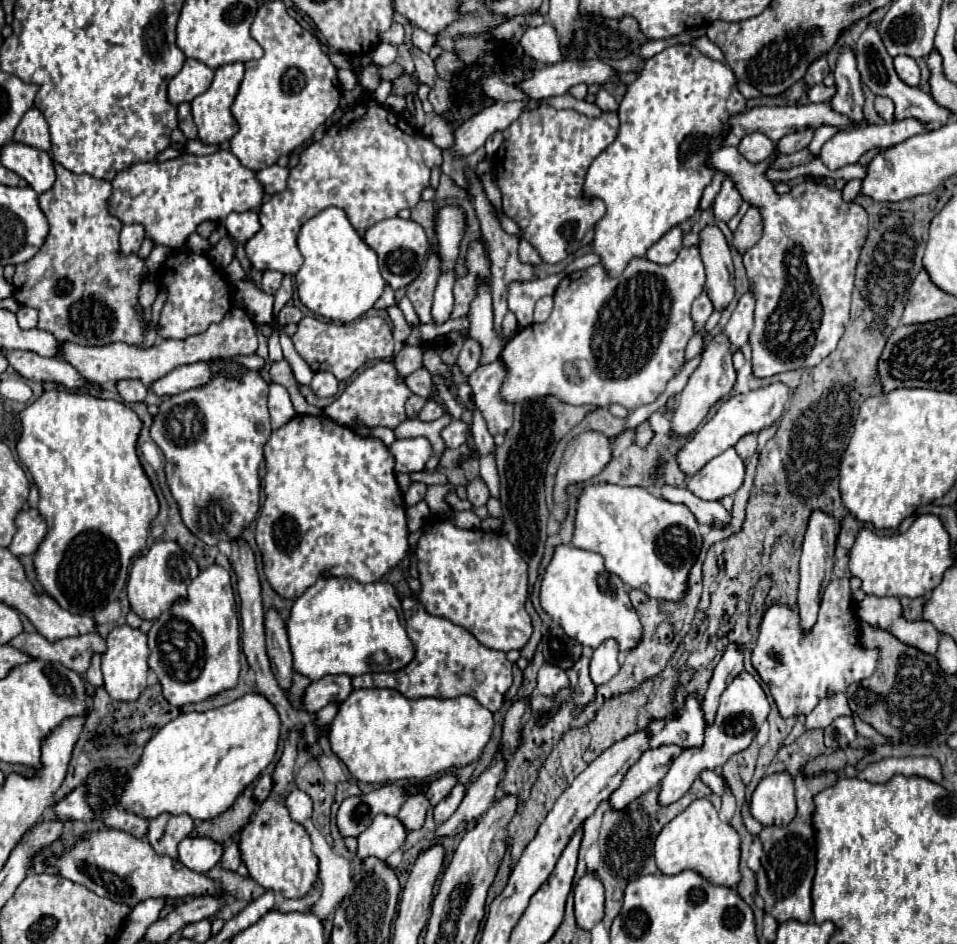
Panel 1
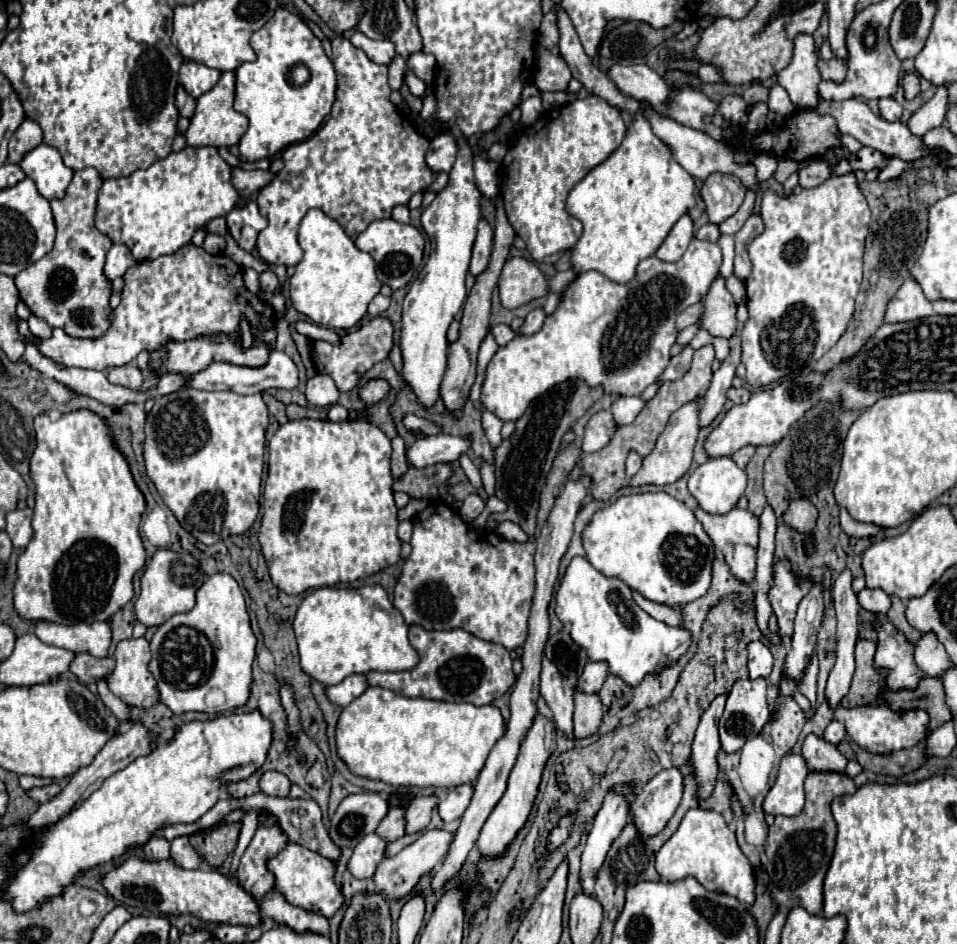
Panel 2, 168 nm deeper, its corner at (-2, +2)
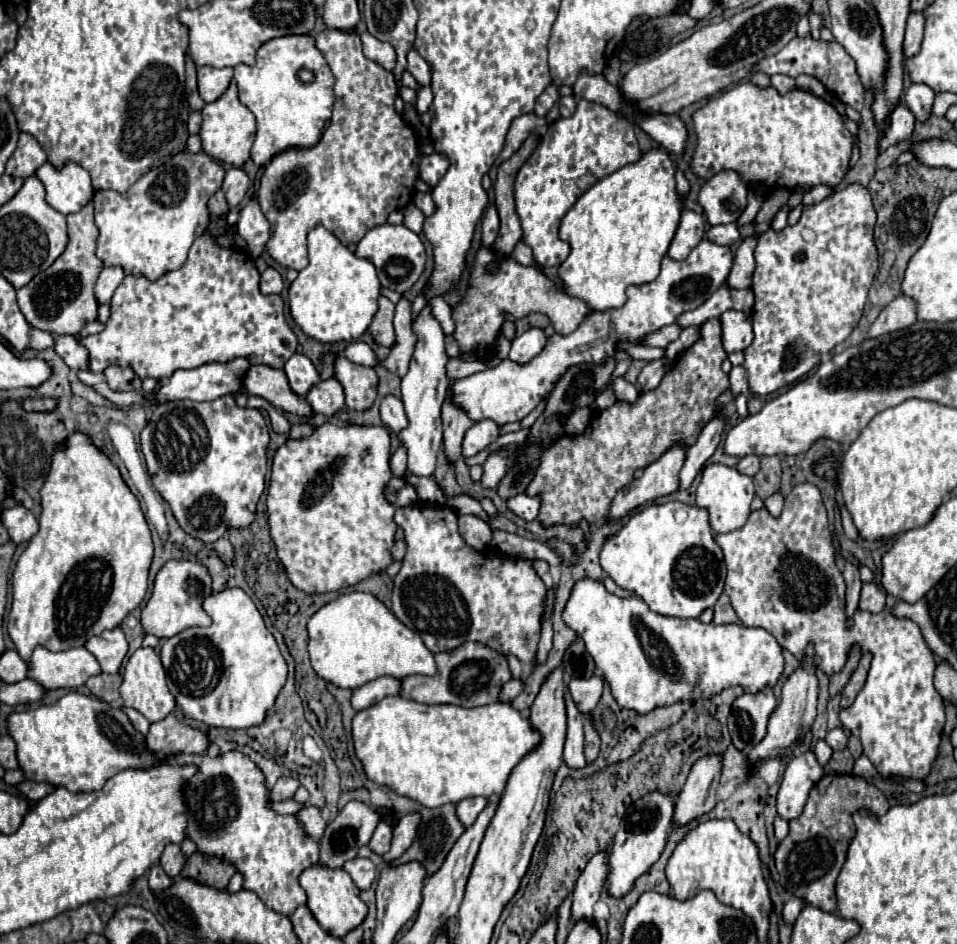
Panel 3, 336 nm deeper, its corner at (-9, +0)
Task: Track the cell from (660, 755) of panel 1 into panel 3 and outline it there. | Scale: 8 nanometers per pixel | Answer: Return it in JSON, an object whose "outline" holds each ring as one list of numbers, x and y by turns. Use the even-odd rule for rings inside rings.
{"outline":[[608,849,594,853,590,857,590,861,586,863,586,869,578,877,576,887,574,887,572,923,582,919,582,917,586,917,586,919,592,917,594,903,598,901,598,897,604,889,606,877,608,877,608,857,610,857]]}

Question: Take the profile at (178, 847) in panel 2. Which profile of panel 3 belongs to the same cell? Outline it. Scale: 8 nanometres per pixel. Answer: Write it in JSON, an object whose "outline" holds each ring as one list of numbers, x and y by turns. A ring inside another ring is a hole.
{"outline":[[170,843,170,845,164,849,164,853,160,855,160,863,162,863,164,871,166,871,172,879,176,879,176,877,180,875,182,867,186,865,186,855,182,853,180,845]]}

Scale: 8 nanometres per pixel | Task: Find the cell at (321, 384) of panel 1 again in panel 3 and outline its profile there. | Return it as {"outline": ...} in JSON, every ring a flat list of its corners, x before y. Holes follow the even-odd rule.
{"outline":[[332,377,326,381,318,381,306,395,306,401,310,403,312,411,322,415,336,415,344,409,344,389,342,385]]}

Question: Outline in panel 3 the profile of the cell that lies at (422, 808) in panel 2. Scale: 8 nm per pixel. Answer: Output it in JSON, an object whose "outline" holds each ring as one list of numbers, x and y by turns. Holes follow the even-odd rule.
{"outline":[[412,811,412,813,406,813,404,817,400,817,398,825,394,827,392,847,390,847,390,851,384,855,384,861,394,861,394,859,398,859,398,857,412,845,420,821,422,821,422,817,420,817,418,811]]}

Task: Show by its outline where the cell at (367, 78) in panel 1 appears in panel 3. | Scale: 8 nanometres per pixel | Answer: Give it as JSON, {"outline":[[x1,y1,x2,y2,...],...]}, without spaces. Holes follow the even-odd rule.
{"outline":[[326,29,322,33,316,35,316,47,320,49,320,53,326,57,332,73,336,75,336,85,334,85,334,93,336,93,336,101,334,101,334,113,332,113,332,119,330,119,330,125,324,129,322,133,322,139,314,145,314,147,290,147,288,151,276,155,264,169,264,175,262,175,262,181,260,181,260,207,266,215,266,219,270,221,270,227,272,227,272,235,270,235,270,241,266,243,266,249,270,253,270,257,286,267,286,269,304,269,308,265,308,249,306,249,306,235,310,229,314,229,316,225,324,225,328,231,332,231,346,247,356,247,356,243,374,227,378,225,384,225,388,215,400,207,400,201,404,197,404,205,408,205,412,201,412,195,414,195,414,185,416,185,416,179,420,177,420,159,422,159,422,153,418,149,418,143,416,143,416,137,414,137,414,131,402,121,402,117,396,113,394,109,394,99,398,95,396,91,396,81,394,81,394,75,392,71,386,71,382,65,378,65,376,61,364,57,362,53,362,41,356,33,344,33,344,31,336,31,336,29]]}

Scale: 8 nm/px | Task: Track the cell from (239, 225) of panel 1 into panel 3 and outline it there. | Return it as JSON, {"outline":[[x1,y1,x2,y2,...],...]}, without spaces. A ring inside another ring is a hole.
{"outline":[[252,197,240,211,240,221,236,225,238,235,248,243,252,257,258,257,264,251,266,241,270,239,270,223,260,211,258,197]]}

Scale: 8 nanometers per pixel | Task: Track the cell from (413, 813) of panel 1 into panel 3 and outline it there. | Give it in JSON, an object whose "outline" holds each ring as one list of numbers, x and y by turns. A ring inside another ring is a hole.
{"outline":[[382,821,382,823,376,827,374,837,370,839,368,847,370,847,372,851,376,851,378,855,384,855,384,853,390,849,390,843,392,843,392,833,394,833,392,825,388,825,386,821]]}

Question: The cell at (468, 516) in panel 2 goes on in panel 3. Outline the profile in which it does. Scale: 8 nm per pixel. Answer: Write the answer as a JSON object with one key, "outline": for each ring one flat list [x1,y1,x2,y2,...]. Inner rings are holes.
{"outline":[[460,515,458,517,458,527,460,527,460,535,464,535,464,541,480,551,488,549,492,543,492,529,490,525,476,517,476,515]]}

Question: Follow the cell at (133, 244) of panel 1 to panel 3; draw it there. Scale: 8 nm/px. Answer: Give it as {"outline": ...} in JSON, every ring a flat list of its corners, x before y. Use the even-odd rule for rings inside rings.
{"outline":[[104,267,96,281,96,299,98,303,110,303,114,291,124,281,126,273,122,267]]}

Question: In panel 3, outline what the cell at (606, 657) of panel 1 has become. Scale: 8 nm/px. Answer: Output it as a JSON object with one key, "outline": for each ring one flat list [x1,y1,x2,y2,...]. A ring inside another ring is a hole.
{"outline":[[592,675,590,679,572,679,568,683,568,689,570,689,570,695,576,701,578,709,582,713,590,713,602,697,604,679,596,677,596,675]]}

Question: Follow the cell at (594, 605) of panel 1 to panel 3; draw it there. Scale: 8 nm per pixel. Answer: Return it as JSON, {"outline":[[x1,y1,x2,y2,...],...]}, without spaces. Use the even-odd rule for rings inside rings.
{"outline":[[582,577,576,581,562,619,572,631,576,631,584,639,586,651,592,655,606,683,610,683,612,695,616,697,618,705,634,709,638,713,648,713,652,711,652,707,676,703,682,699,700,699,700,695,712,697,730,685,742,685,744,691,756,693,766,685,774,687,784,669,782,647,768,631,760,627,714,625,714,623,704,625,698,619,666,617,654,613,638,597,622,599,608,593,600,579]]}

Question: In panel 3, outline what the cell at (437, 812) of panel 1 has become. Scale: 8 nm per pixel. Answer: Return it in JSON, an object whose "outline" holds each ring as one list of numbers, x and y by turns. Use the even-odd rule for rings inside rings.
{"outline":[[468,797,468,799,462,799,462,801,456,803,456,817,460,819,460,823,464,827,470,827,476,821,478,813,486,807,486,803,488,803,486,797]]}

